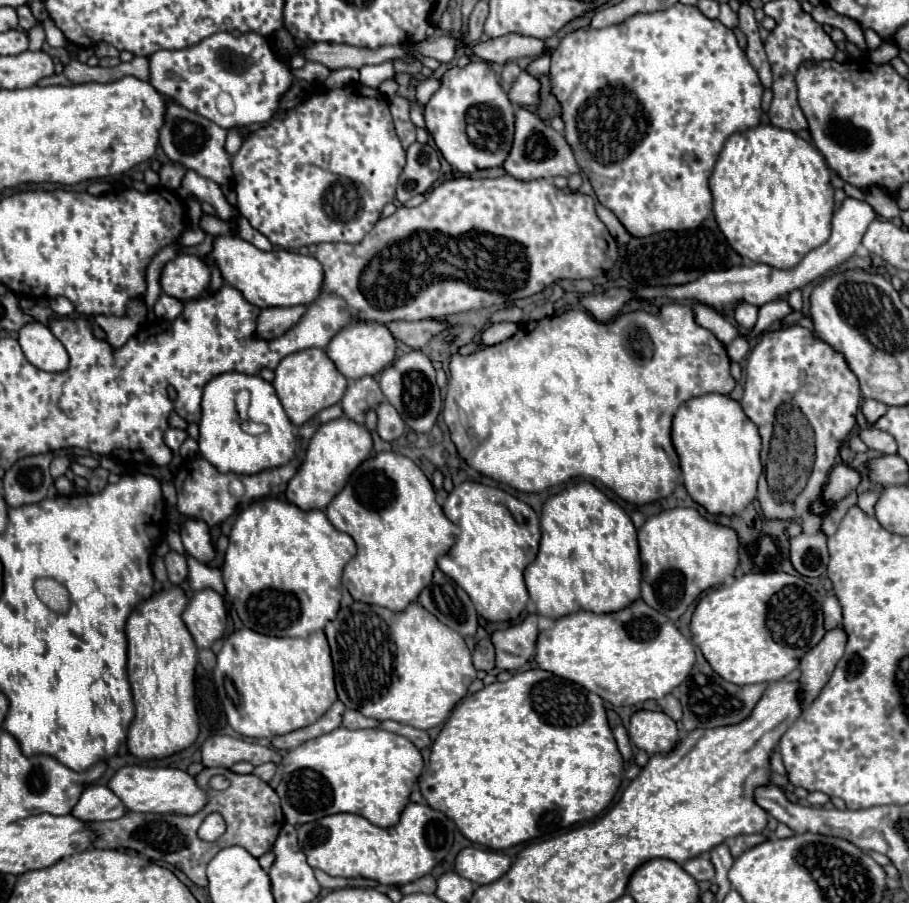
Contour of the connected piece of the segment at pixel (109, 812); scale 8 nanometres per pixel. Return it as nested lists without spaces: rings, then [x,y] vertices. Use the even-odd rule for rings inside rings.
[[[93,784],[81,794],[71,814],[85,822],[99,822],[99,820],[117,820],[127,814],[127,808],[115,796],[113,790],[109,790],[103,784]]]

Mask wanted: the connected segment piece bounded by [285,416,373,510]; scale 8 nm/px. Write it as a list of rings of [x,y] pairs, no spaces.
[[[345,416],[321,424],[309,440],[309,448],[299,472],[287,486],[287,492],[285,492],[287,500],[299,506],[301,510],[309,510],[309,508],[325,510],[327,504],[333,500],[333,496],[345,486],[349,474],[353,474],[353,470],[363,460],[367,460],[371,450],[373,450],[373,438],[365,426]]]

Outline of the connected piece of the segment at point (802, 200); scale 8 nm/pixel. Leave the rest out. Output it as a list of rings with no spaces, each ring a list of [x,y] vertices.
[[[761,124],[733,134],[723,146],[709,184],[715,220],[723,236],[739,256],[745,256],[751,262],[763,262],[781,270],[793,268],[809,250],[821,246],[831,234],[831,216],[835,210],[831,174],[821,152],[795,132]]]

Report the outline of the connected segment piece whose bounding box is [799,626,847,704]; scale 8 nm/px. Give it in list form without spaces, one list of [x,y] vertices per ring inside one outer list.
[[[837,626],[833,630],[827,630],[823,640],[801,658],[799,684],[801,684],[801,700],[805,704],[811,702],[825,686],[825,682],[831,678],[837,662],[841,660],[841,654],[845,652],[845,642],[847,634],[841,626]]]

